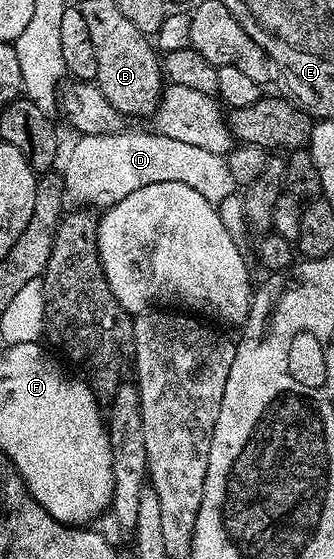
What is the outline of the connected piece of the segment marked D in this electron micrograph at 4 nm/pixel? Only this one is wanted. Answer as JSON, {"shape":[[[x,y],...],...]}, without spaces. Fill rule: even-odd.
{"shape":[[[119,131],[108,135],[82,135],[70,149],[66,157],[66,170],[61,170],[60,176],[66,196],[71,202],[75,201],[78,207],[94,207],[99,205],[99,210],[105,211],[116,204],[120,199],[132,195],[132,191],[140,191],[140,187],[148,187],[152,183],[184,183],[192,187],[192,191],[200,191],[204,199],[215,205],[228,199],[228,195],[236,192],[232,179],[232,171],[228,171],[228,163],[221,153],[204,151],[204,147],[192,147],[192,143],[180,143],[176,139],[160,137],[153,131],[147,133],[126,133]]]}

